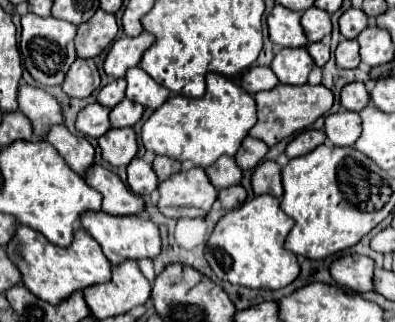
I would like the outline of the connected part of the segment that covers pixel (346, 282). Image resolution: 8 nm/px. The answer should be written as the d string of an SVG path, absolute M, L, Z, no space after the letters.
M353 253L353 255L343 255L333 261L331 277L339 285L355 293L367 293L373 289L373 269L375 269L373 259Z

